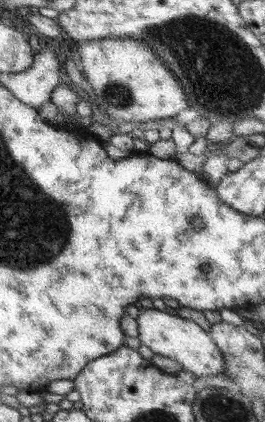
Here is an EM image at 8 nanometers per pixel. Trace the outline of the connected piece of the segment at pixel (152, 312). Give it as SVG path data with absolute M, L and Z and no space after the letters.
M142 308L138 317L138 338L144 346L151 348L160 356L176 360L184 370L190 370L195 376L210 376L224 373L224 355L214 343L211 334L193 320L170 315L156 308Z

